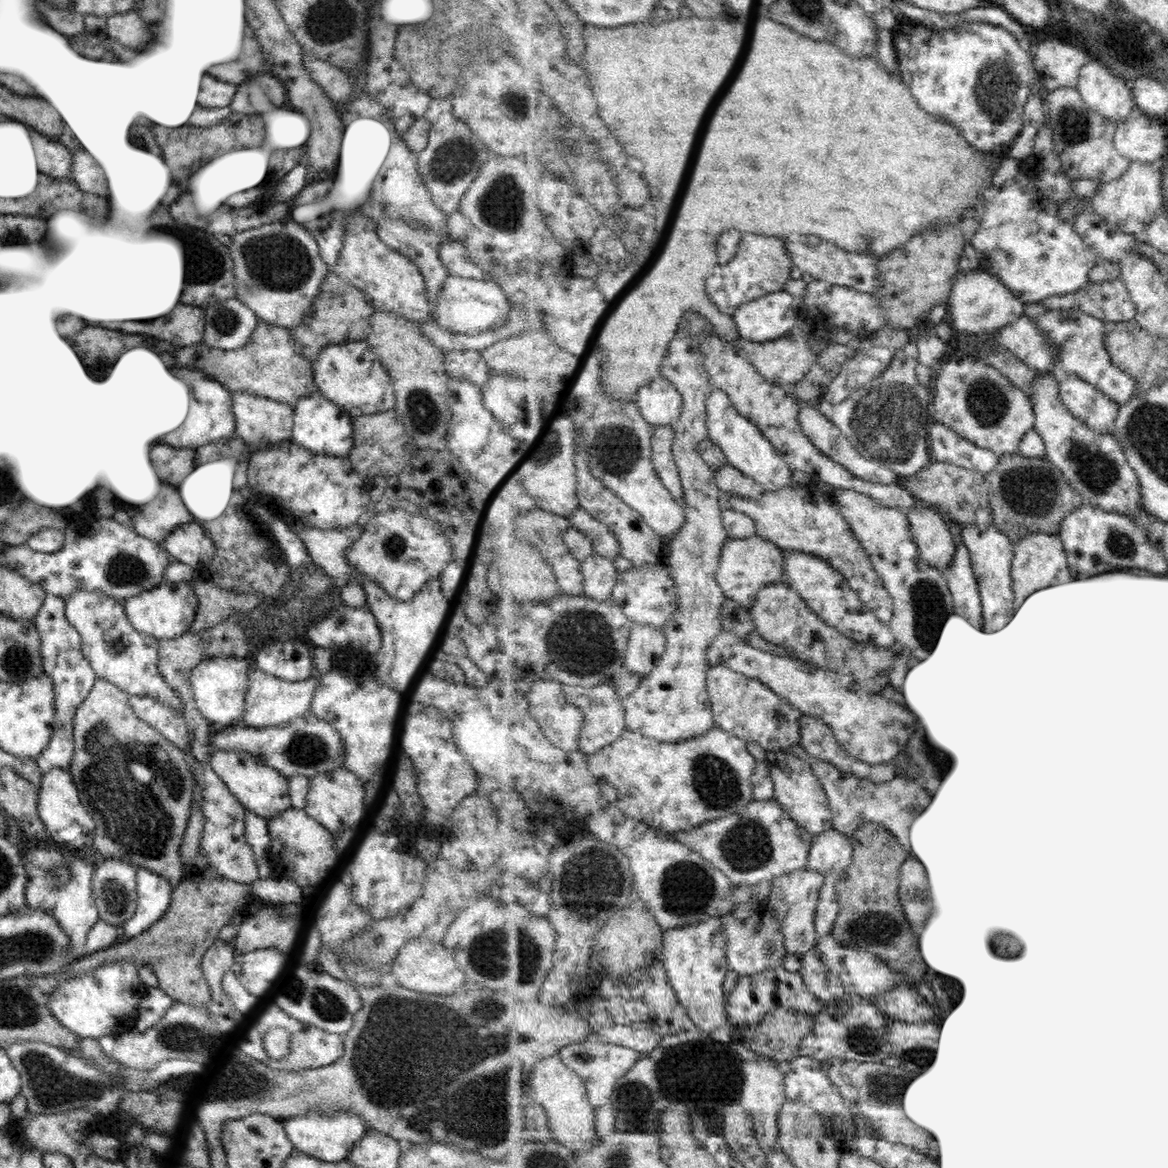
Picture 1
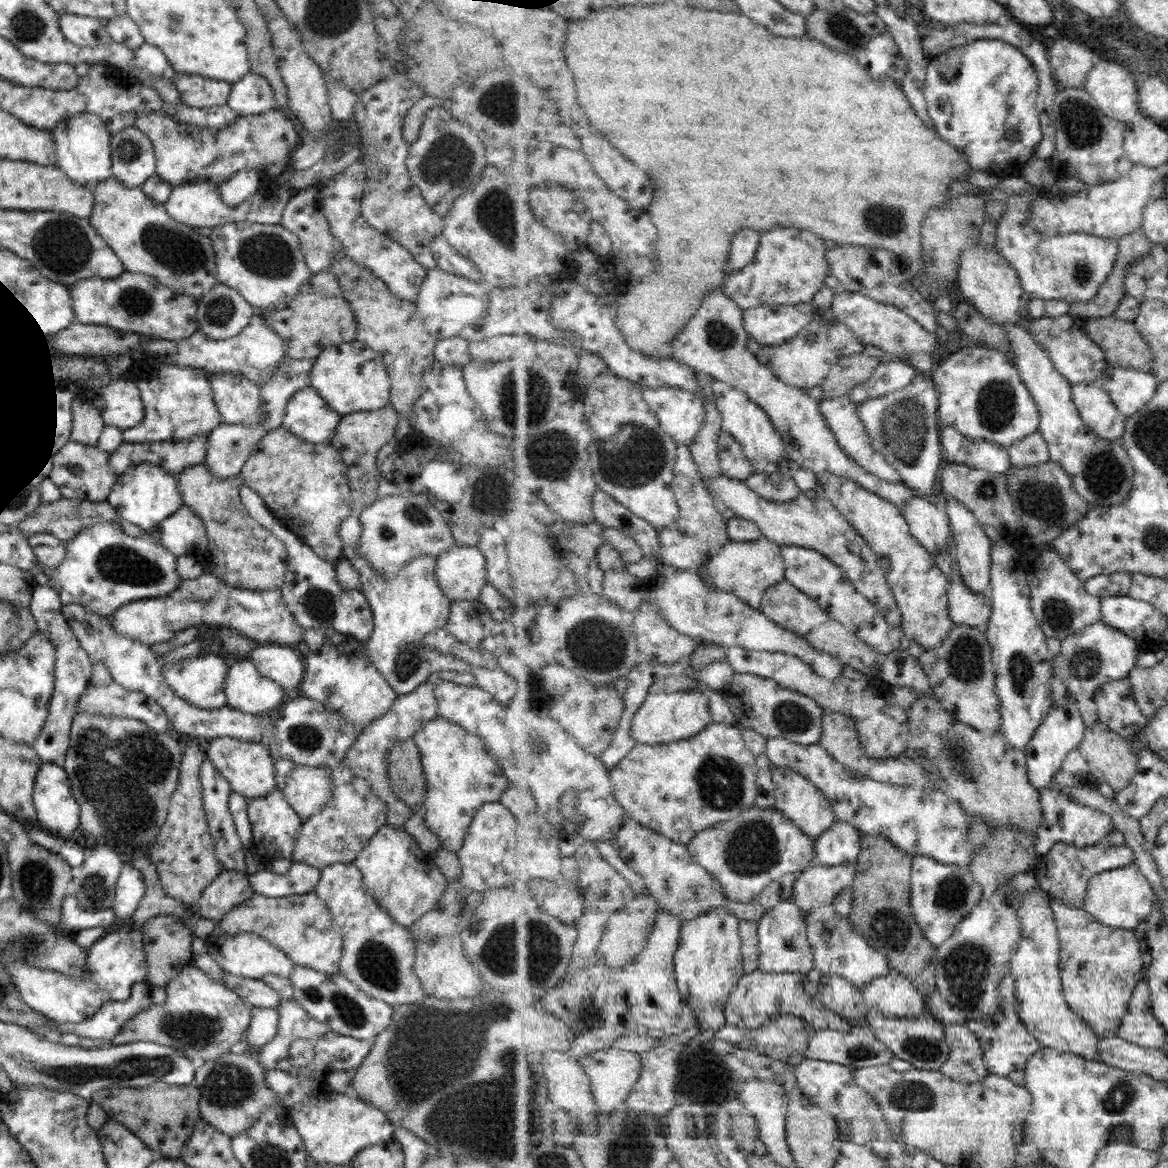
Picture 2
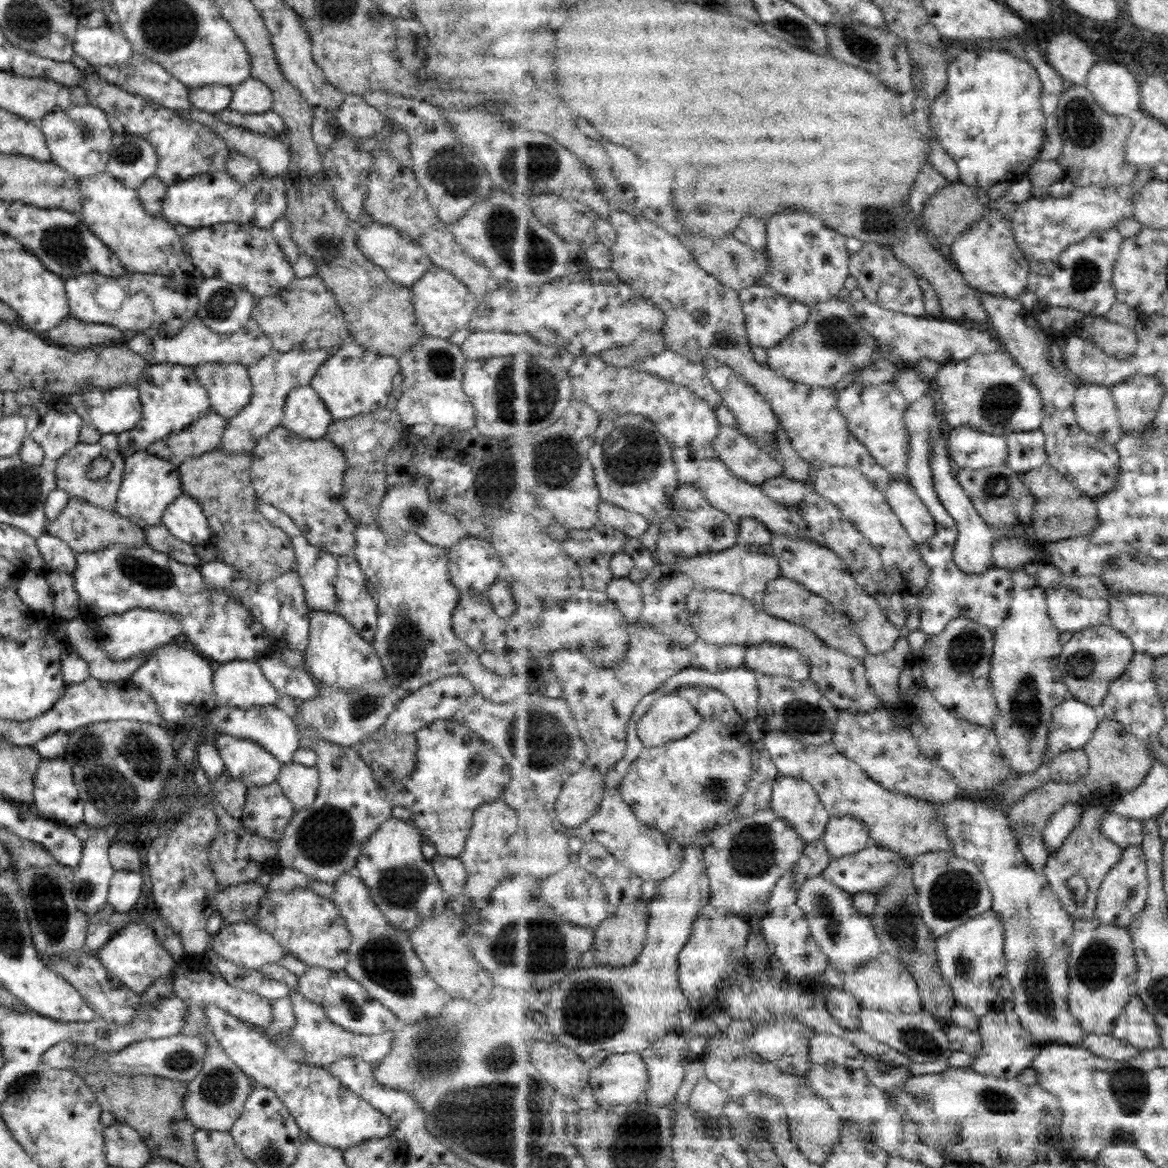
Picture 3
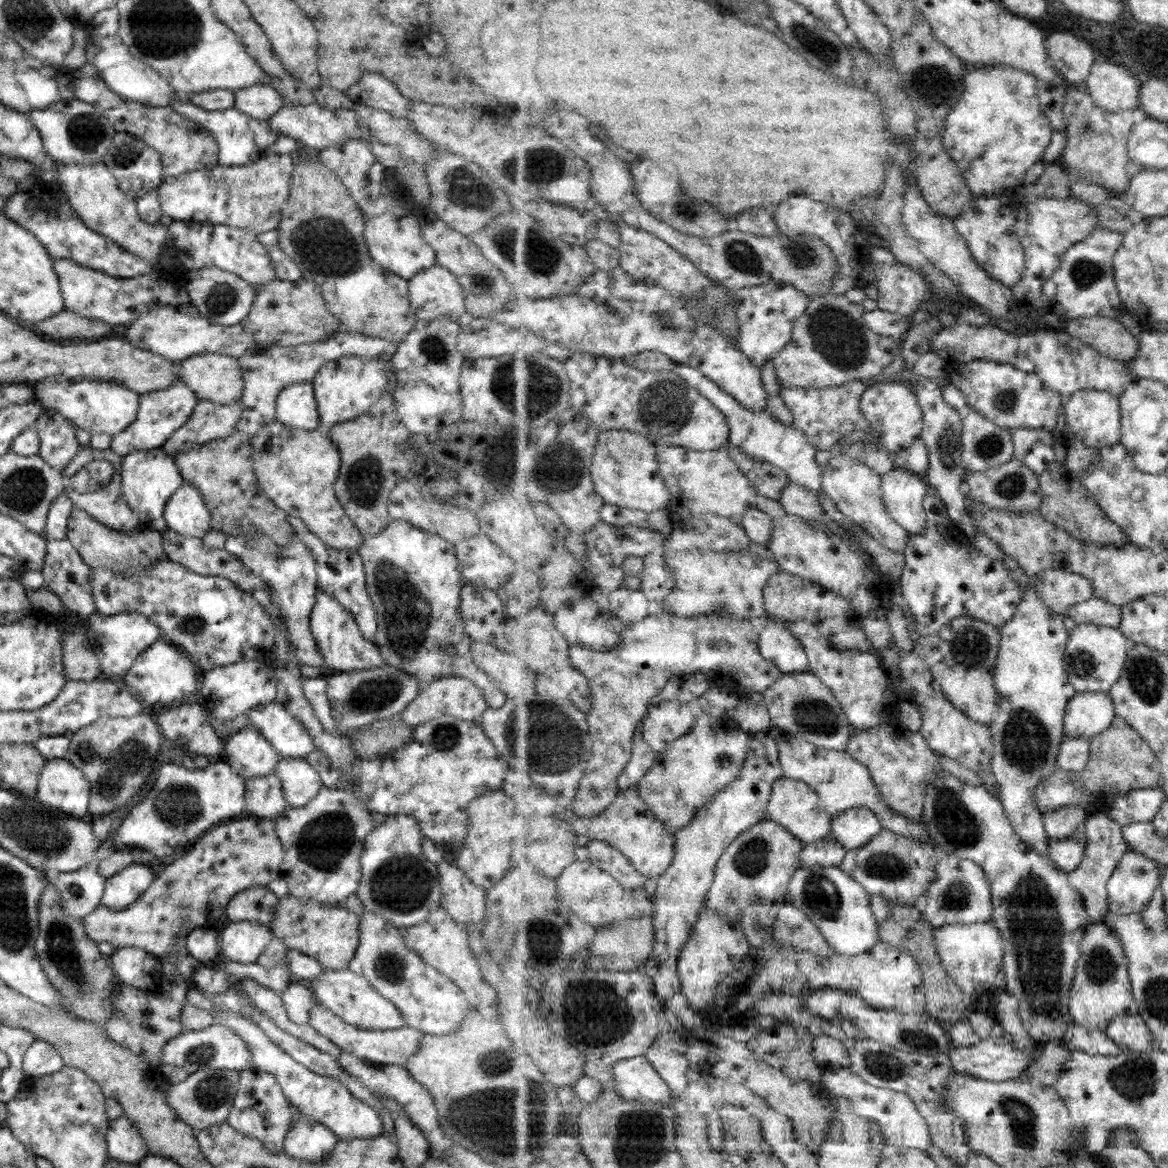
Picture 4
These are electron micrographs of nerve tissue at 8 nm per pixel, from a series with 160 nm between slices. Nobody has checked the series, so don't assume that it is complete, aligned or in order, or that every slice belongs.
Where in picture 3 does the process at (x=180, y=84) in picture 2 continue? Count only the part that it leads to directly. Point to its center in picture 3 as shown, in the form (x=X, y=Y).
(x=208, y=99)

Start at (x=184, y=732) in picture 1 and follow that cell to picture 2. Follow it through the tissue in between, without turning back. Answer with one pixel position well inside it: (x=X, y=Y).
(x=113, y=700)

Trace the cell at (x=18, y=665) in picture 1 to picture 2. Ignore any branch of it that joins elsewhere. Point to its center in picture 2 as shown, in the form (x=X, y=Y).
(x=0, y=629)

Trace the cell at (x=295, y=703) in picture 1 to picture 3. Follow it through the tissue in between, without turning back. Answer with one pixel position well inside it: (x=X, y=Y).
(x=238, y=684)

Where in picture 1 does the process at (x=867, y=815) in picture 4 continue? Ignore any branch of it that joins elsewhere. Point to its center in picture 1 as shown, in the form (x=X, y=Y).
(x=833, y=853)

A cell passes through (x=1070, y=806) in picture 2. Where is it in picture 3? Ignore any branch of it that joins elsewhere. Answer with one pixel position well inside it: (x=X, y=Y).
(x=1127, y=833)

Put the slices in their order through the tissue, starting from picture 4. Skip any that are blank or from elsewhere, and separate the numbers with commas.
4, 3, 2, 1

